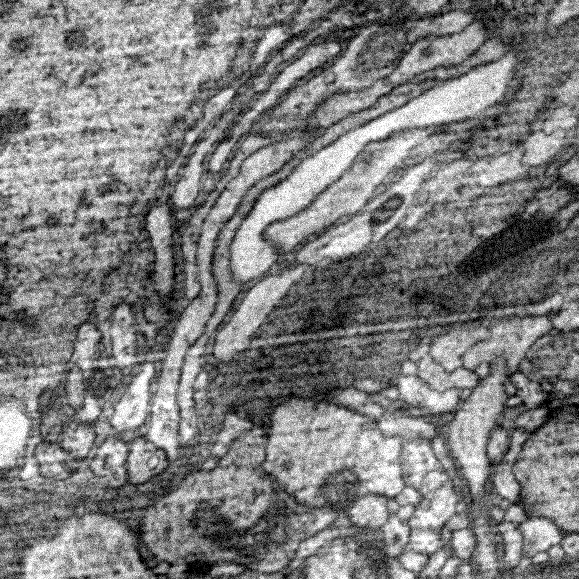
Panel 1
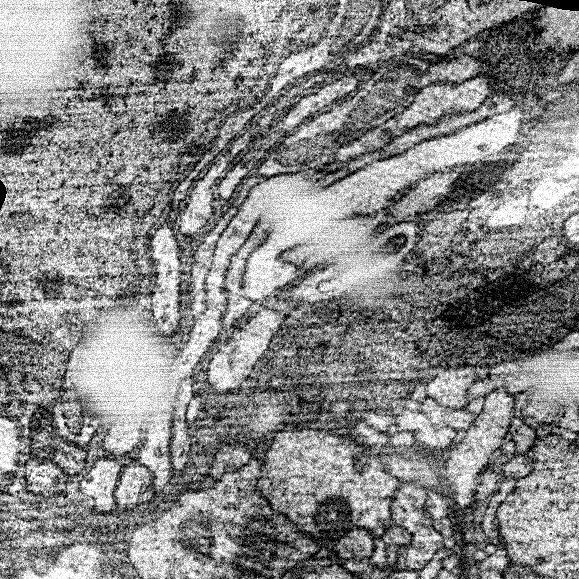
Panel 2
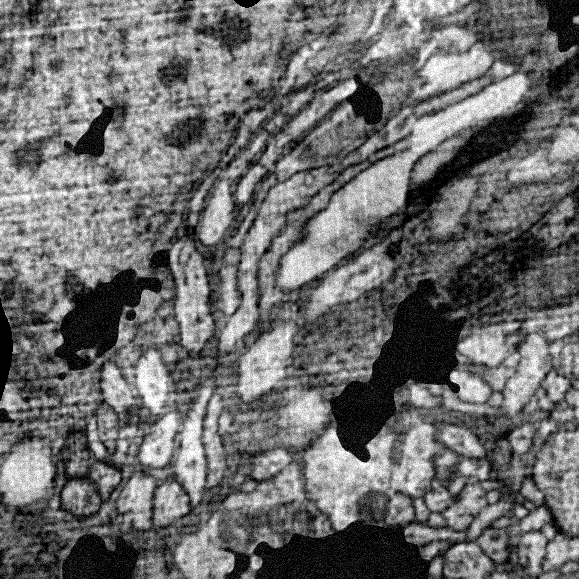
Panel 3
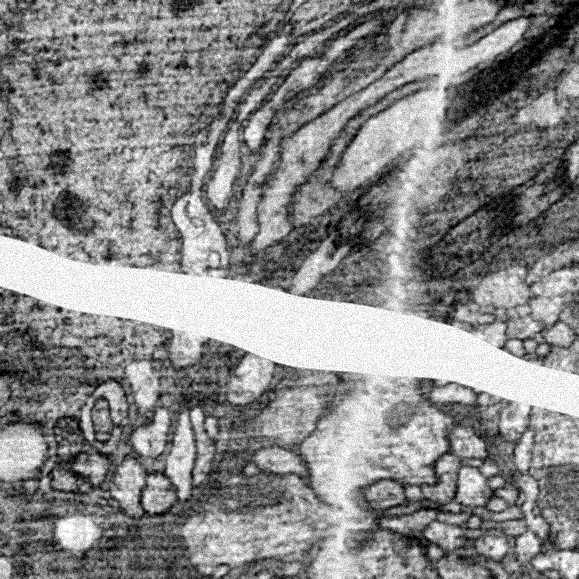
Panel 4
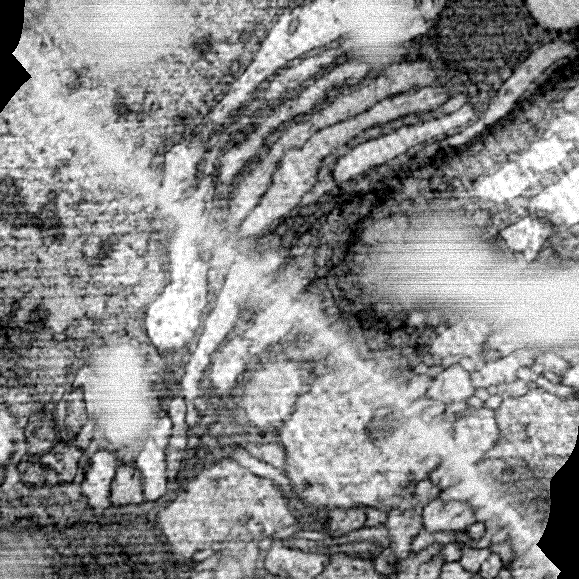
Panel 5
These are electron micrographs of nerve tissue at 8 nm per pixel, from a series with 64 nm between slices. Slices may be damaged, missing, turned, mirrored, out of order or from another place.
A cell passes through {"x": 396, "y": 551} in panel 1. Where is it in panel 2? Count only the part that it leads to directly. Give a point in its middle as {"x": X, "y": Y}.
{"x": 379, "y": 560}

